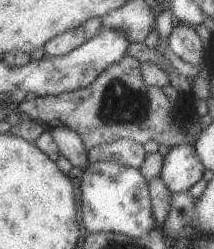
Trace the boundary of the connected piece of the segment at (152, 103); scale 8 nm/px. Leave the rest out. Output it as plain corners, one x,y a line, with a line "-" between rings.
124,55
121,60
110,64
89,86
85,88
64,92
58,95
36,97
18,104
17,111
26,112
31,119
43,123
46,127
54,124
65,124
81,137
81,142
87,150
95,148
97,144
113,142
119,139
131,139
144,145
149,140
157,142
159,146
165,144
173,148
177,144
195,144
195,138
183,132
182,103
180,100
171,102
161,88
147,86
141,76
141,63
136,58

